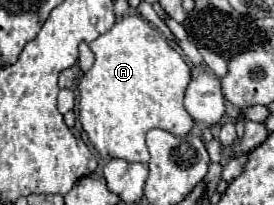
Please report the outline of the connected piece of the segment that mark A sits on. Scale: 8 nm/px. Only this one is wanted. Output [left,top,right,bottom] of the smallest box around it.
[79,16,195,162]

